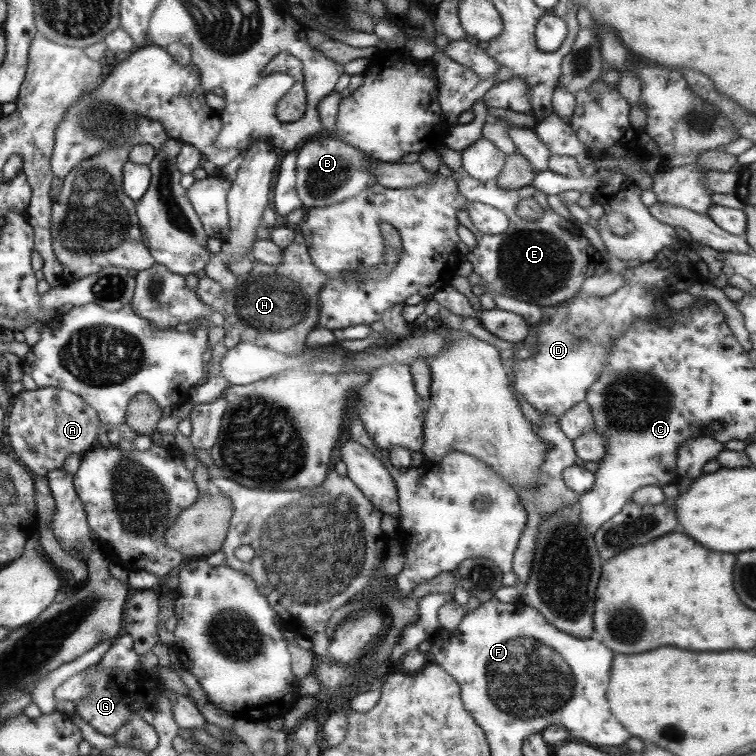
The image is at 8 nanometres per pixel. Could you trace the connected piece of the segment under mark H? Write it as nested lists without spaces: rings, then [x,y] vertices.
[[[293,228],[293,241],[281,251],[281,261],[275,265],[266,265],[259,261],[252,262],[252,269],[244,275],[236,277],[235,287],[231,292],[224,292],[224,289],[219,283],[210,280],[207,275],[198,280],[194,292],[201,300],[202,304],[210,309],[210,313],[217,312],[223,317],[223,340],[211,347],[211,359],[205,364],[206,382],[203,385],[195,385],[190,388],[188,392],[188,406],[197,404],[207,404],[213,402],[217,398],[222,397],[222,392],[228,387],[225,383],[225,378],[221,375],[221,368],[219,362],[221,358],[238,343],[249,342],[253,345],[273,350],[277,353],[284,353],[285,355],[299,354],[305,349],[305,336],[309,334],[311,329],[317,327],[318,322],[318,295],[320,289],[326,286],[328,282],[327,275],[319,272],[313,263],[310,261],[309,254],[307,254],[307,247],[301,231]]]

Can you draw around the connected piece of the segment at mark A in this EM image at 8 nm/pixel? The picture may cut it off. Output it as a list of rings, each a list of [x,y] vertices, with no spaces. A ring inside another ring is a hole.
[[[55,387],[19,391],[8,416],[5,432],[11,450],[33,476],[45,476],[49,470],[61,469],[65,458],[71,454],[82,455],[90,451],[100,426],[97,412],[81,397]]]

